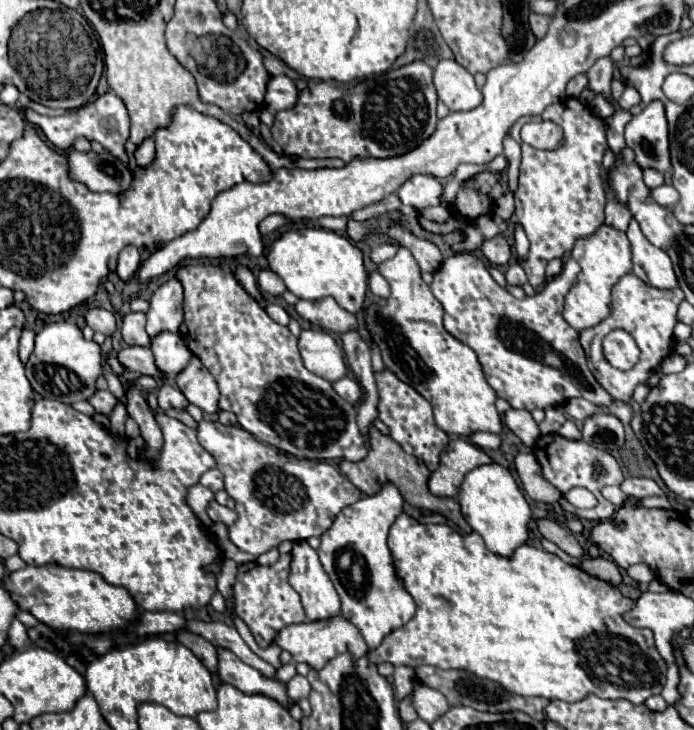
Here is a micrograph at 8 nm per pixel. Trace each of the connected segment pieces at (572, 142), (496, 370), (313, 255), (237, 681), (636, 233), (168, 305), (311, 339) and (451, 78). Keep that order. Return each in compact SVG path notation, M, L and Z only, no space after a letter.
M566 98L562 102L550 104L550 108L546 108L540 118L562 124L564 142L556 150L540 150L520 140L520 126L534 118L520 118L510 130L510 136L522 146L516 216L530 240L530 256L528 262L522 262L522 266L532 286L546 282L544 268L550 260L570 252L576 238L592 234L604 222L606 204L606 188L600 172L602 158L608 148L604 120L594 116L578 98Z
M458 252L446 258L434 272L430 288L444 306L444 328L476 352L486 382L496 390L498 398L508 400L512 408L546 410L576 396L600 408L612 404L612 396L596 382L586 366L578 332L562 318L564 296L578 272L578 264L570 258L556 278L548 280L534 296L522 300L496 284L486 264L470 252Z
M294 228L284 232L268 252L270 268L284 280L286 288L304 300L332 296L342 308L358 314L366 300L368 272L362 250L344 234L326 228Z
M218 648L218 676L222 682L236 686L244 694L262 694L280 702L284 708L292 706L282 682L266 678L262 672L244 664L242 660L238 660L238 656L222 648Z
M631 219L630 228L626 234L628 234L630 246L632 246L634 274L644 284L650 284L654 288L662 288L662 290L678 288L670 256L646 240L646 236L642 234L635 219Z
M176 278L164 282L152 294L146 318L146 332L150 338L164 330L178 332L182 324L182 284Z
M302 330L298 338L298 348L304 360L304 366L322 376L328 382L336 382L346 376L348 368L344 364L344 352L336 340L324 330Z
M440 60L434 70L434 86L450 112L472 110L482 102L482 92L474 84L474 76L456 60Z

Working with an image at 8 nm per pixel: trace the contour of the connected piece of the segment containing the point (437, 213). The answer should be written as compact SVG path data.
M438 206L438 208L426 208L426 210L420 210L420 216L428 218L428 220L438 220L438 222L444 222L448 218L448 212L446 208Z

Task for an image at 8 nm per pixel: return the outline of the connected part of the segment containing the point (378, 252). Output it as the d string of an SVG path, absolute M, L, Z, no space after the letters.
M380 244L380 246L372 248L372 260L376 264L380 264L380 262L392 258L396 254L396 250L398 250L398 244Z

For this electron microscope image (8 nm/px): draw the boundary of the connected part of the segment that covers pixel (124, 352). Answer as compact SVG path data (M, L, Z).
M128 346L118 352L118 360L128 370L136 372L138 376L158 376L162 374L154 364L154 354L150 348L142 346Z

